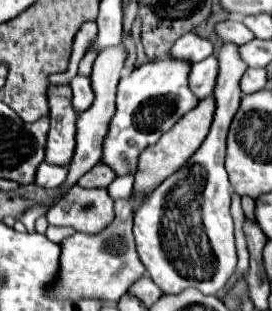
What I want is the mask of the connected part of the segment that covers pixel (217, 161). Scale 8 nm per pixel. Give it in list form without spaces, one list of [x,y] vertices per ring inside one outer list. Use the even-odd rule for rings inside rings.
[[[224,43],[220,53],[220,73],[216,83],[216,115],[212,129],[202,143],[202,147],[182,165],[176,173],[172,173],[168,179],[164,179],[148,197],[146,203],[136,209],[134,215],[134,237],[140,261],[144,263],[148,275],[152,281],[164,291],[164,293],[180,293],[188,287],[194,287],[202,291],[204,295],[216,295],[226,281],[232,277],[236,269],[236,245],[234,245],[234,223],[230,215],[230,193],[232,185],[228,181],[228,173],[224,169],[224,139],[228,135],[228,127],[232,123],[232,115],[236,113],[236,107],[240,107],[242,91],[240,91],[240,77],[248,69],[248,65],[242,61],[238,53],[238,45]]]

